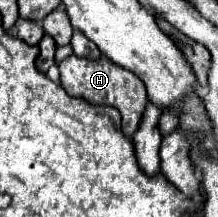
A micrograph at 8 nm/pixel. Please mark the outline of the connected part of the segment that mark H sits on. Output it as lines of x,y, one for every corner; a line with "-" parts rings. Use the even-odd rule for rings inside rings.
74,54
68,56
66,60
62,60
58,64
58,70
60,70
60,82
70,96
78,96
78,98
86,98
88,102
108,104
108,106
118,108
122,114
124,134
130,138
136,132
144,106
146,106
146,88
136,74
132,74
130,70
126,70
122,66
116,66
106,56
102,56
98,60
90,60
90,58
80,58

